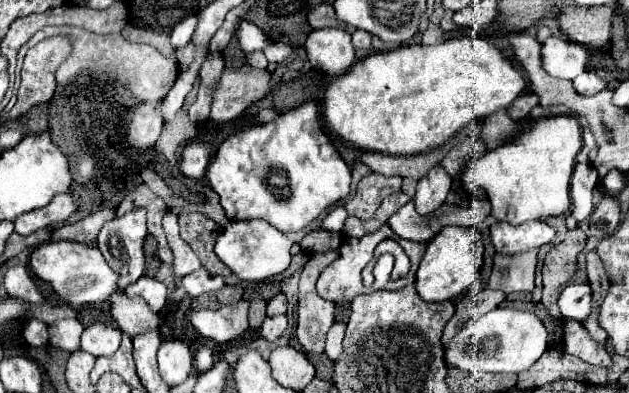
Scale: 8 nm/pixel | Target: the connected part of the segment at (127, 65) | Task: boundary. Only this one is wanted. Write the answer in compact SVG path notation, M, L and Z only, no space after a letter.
M43 27L35 37L29 39L29 43L25 43L21 47L19 63L23 63L27 51L31 47L35 47L39 41L47 39L49 35L57 35L57 33L71 35L71 39L73 39L73 53L57 71L59 83L71 81L73 77L77 77L81 73L99 73L99 75L107 75L111 81L117 81L121 87L131 91L139 101L161 101L167 95L169 85L173 85L173 81L179 73L177 65L171 59L165 59L157 49L153 49L149 45L129 43L121 35L95 35L95 33L89 33L83 29L75 29L75 27Z

